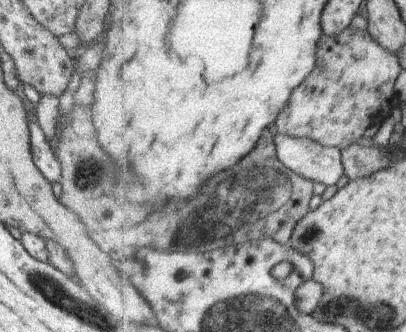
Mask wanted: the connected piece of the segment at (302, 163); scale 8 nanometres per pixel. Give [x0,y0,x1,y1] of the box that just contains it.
[277,136,345,186]

